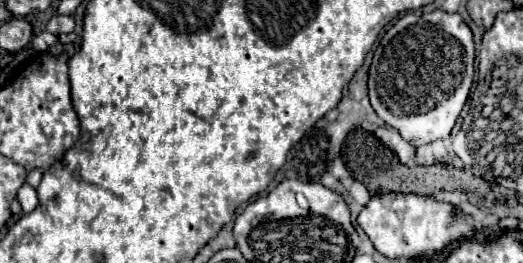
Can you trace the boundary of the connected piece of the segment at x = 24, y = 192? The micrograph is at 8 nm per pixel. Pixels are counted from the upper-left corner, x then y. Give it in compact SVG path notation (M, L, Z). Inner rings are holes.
M22 185L18 191L18 201L22 205L22 213L30 213L38 207L38 195L36 189L30 185Z

